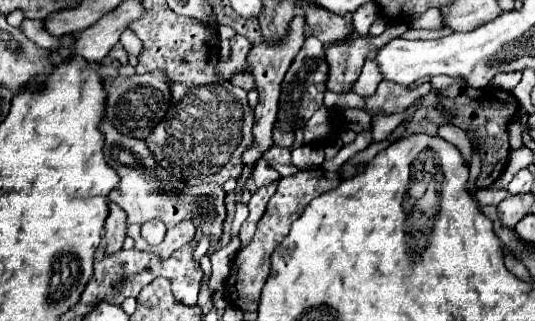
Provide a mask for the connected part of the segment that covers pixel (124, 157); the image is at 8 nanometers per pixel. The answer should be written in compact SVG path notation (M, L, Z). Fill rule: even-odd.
M106 121L100 123L100 131L104 135L102 149L106 163L120 177L118 187L108 197L126 211L128 223L146 223L154 217L160 217L164 225L172 229L180 221L192 219L194 225L200 227L210 237L222 235L222 223L226 217L226 207L224 207L226 193L218 183L202 183L198 187L188 187L186 183L180 183L174 177L170 177L162 167L154 163L154 157L144 141L114 131L114 127L110 127Z

